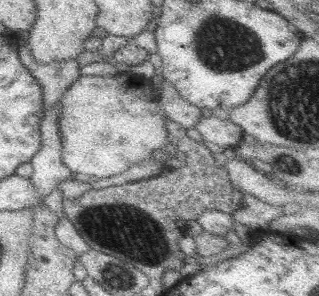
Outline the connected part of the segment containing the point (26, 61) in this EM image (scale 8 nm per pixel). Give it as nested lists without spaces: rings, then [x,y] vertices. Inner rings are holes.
[[[19,45],[19,62],[39,83],[43,96],[43,111],[47,111],[59,101],[67,87],[79,76],[79,66],[73,60],[55,60],[47,64],[37,64],[25,45]]]

